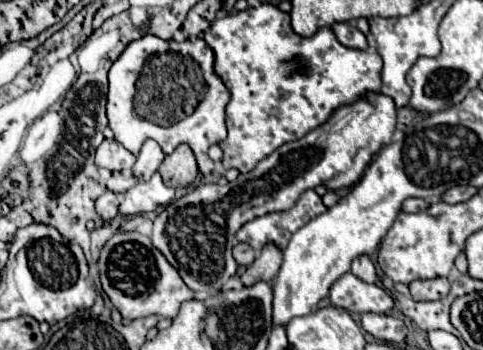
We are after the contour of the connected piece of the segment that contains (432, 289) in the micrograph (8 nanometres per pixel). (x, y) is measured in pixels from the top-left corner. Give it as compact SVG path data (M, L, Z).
M435 277L435 279L419 279L409 283L411 297L415 301L435 301L449 293L449 281L447 277Z

